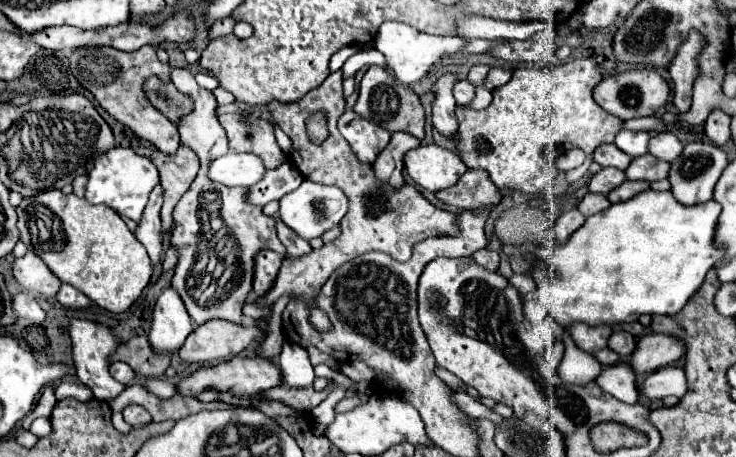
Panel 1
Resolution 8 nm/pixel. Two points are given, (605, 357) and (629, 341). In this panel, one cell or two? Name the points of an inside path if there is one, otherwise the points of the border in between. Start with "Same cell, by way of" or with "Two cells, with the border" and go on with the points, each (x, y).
Two cells, with the border (608, 347), (611, 350), (613, 350), (613, 352), (617, 352), (621, 360)

